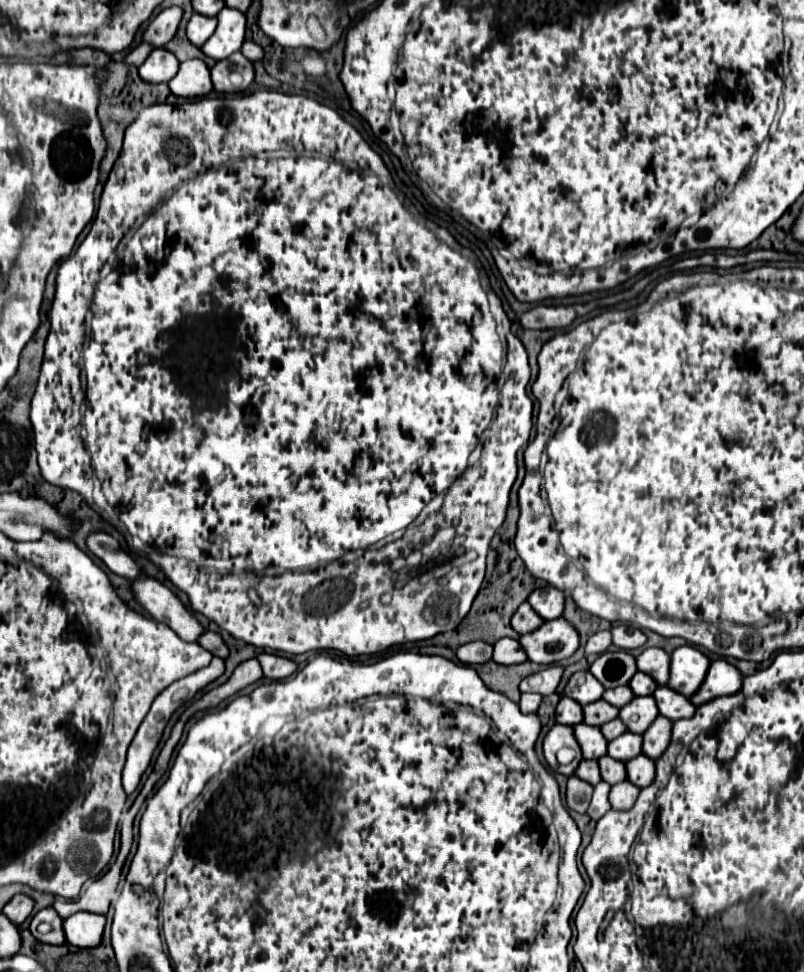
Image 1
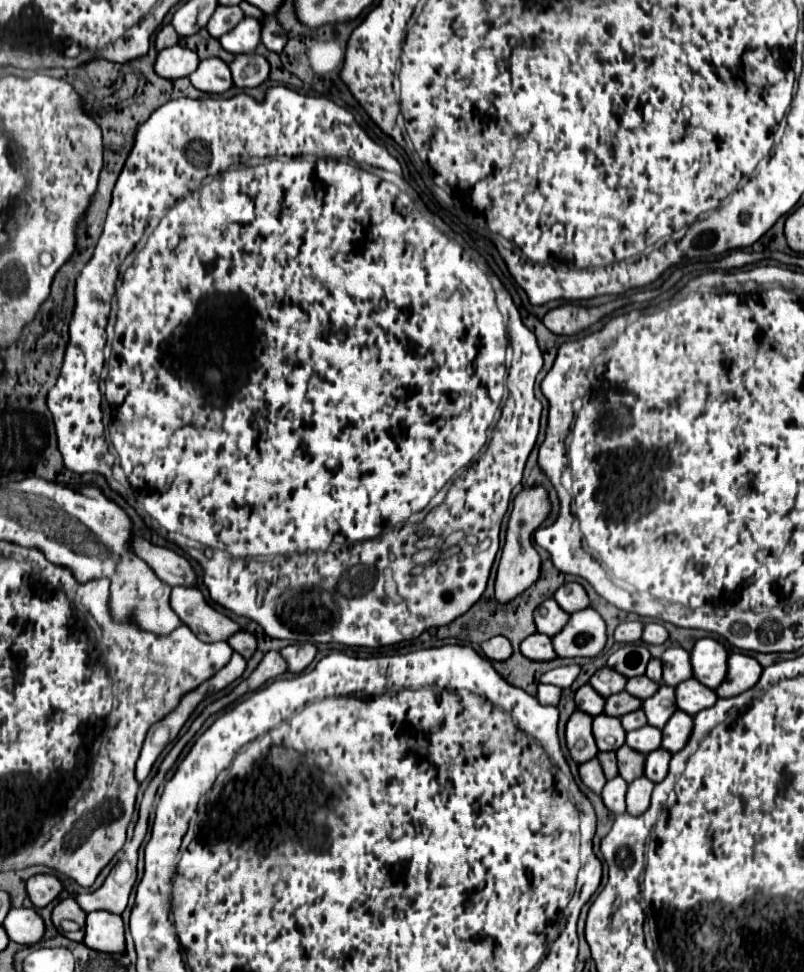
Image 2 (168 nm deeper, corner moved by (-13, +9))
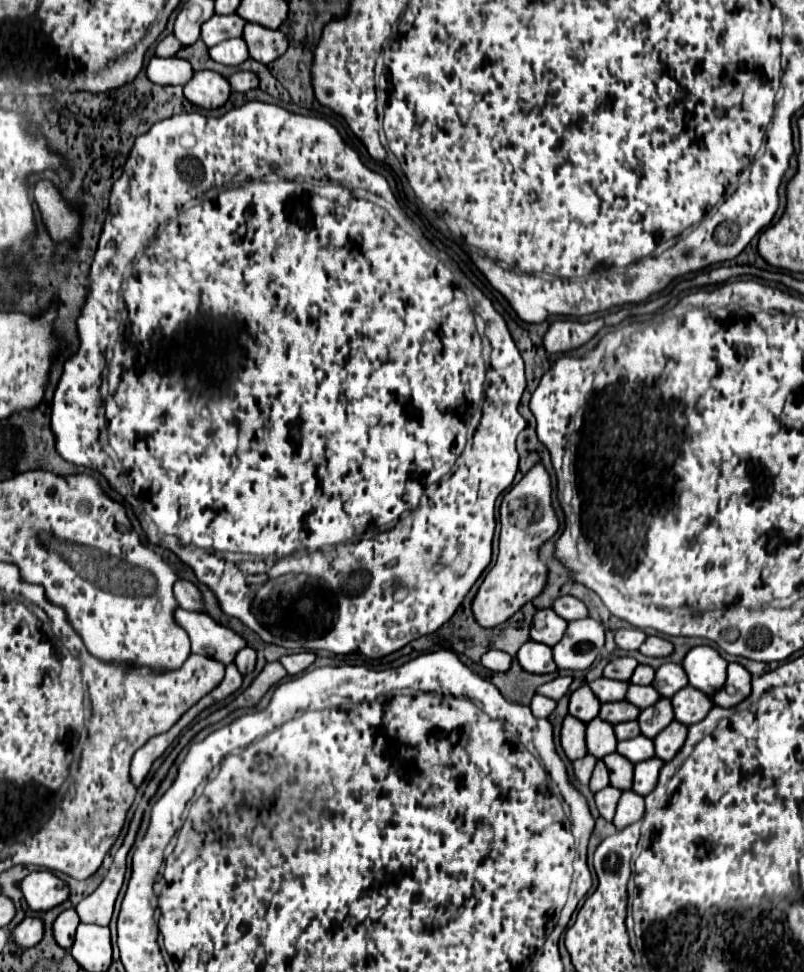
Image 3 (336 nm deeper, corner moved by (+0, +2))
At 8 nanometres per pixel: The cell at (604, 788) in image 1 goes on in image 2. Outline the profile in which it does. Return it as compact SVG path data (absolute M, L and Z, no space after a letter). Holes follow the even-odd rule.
M620 775L614 777L614 779L610 779L610 781L604 785L602 799L604 799L604 805L606 805L612 813L624 813L624 811L626 811L626 803L624 803L626 789L628 789L628 783L626 783Z

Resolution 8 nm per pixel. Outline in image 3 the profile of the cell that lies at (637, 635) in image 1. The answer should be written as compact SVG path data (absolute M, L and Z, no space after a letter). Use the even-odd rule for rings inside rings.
M647 636L647 640L641 644L639 652L645 656L669 656L673 652L673 644L659 636Z

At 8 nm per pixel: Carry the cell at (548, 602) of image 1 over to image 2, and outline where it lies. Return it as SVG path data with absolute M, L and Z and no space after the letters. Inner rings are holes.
M566 583L566 585L562 585L556 591L554 599L558 601L558 605L566 613L576 613L576 611L586 609L590 605L590 599L588 599L588 595L586 595L586 591L584 591L584 587L580 583Z

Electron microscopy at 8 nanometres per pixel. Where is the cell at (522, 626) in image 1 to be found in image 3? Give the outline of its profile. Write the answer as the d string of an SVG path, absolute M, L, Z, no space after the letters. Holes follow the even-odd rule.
M543 608L533 616L531 640L547 646L555 646L565 630L567 630L567 622L559 618L551 608Z

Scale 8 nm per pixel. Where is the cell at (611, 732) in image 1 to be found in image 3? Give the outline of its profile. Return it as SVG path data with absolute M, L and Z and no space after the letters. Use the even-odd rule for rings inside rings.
M633 720L633 722L621 722L621 724L615 724L615 736L617 740L627 740L631 736L639 736L641 730L639 730L639 724Z

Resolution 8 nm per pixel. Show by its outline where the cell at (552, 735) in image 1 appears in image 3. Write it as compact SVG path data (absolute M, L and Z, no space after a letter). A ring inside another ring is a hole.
M565 716L561 728L561 746L565 756L573 762L587 754L585 748L585 722L575 720L573 716Z

